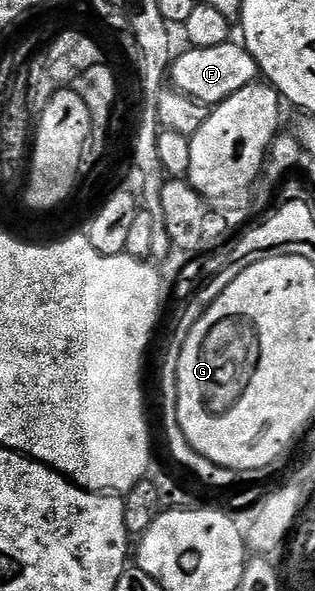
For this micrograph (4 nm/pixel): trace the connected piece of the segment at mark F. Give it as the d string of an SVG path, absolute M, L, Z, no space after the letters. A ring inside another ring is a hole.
M230 42L210 48L186 47L184 51L181 57L178 55L172 61L171 84L177 91L187 94L199 104L222 104L228 96L258 79L259 69L255 58L240 43Z

